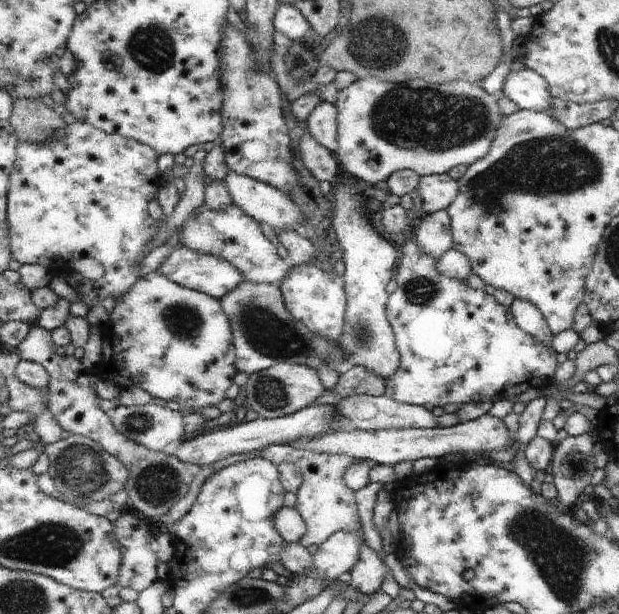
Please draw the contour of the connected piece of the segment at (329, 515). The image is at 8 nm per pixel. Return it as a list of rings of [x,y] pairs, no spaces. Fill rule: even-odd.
[[[275,445],[262,451],[261,459],[271,461],[271,463],[279,466],[283,463],[291,463],[295,467],[299,467],[304,478],[304,483],[299,493],[297,493],[298,506],[297,511],[301,513],[301,517],[307,521],[309,525],[309,533],[307,537],[301,539],[300,545],[305,548],[310,545],[321,546],[327,542],[339,531],[350,531],[360,528],[361,517],[359,517],[359,507],[355,501],[355,493],[353,493],[345,481],[346,472],[350,470],[351,465],[355,461],[363,461],[363,459],[355,459],[349,455],[338,455],[331,453],[318,453],[311,449],[297,448],[289,445]]]

